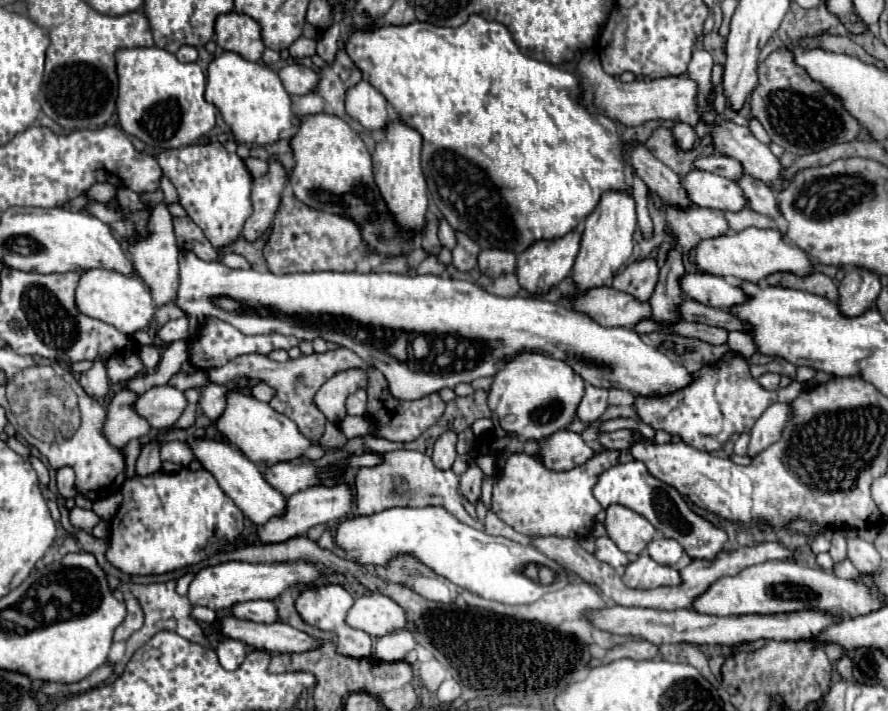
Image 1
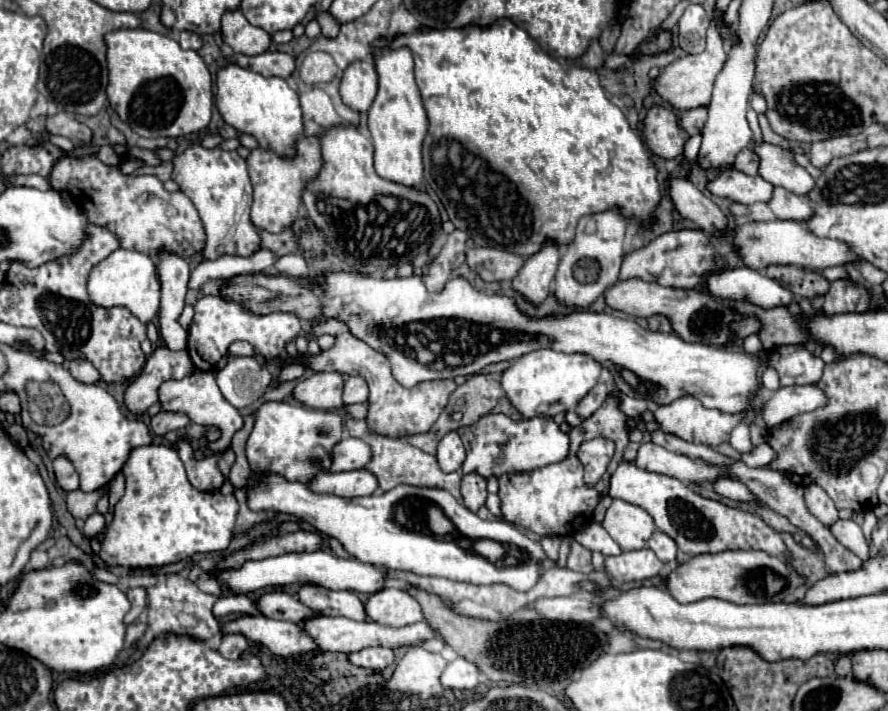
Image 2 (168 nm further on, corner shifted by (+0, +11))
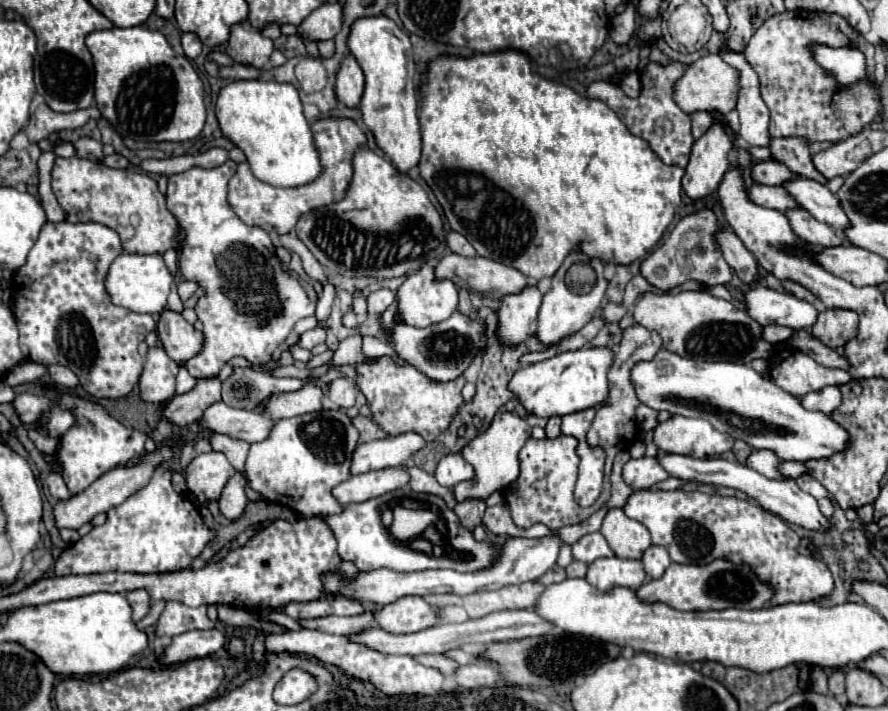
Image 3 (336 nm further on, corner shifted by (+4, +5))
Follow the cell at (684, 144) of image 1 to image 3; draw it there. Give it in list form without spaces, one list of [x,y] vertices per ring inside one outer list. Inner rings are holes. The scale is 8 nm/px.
[[[695,111],[691,115],[691,131],[693,131],[693,137],[699,139],[707,131],[707,127],[711,123],[713,123],[713,117],[707,111]]]

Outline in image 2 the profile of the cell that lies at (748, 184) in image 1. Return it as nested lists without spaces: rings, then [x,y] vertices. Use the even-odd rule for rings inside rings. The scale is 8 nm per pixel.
[[[775,187],[773,199],[767,203],[777,219],[789,219],[797,223],[807,223],[813,217],[813,203],[805,197],[789,193],[787,189]]]

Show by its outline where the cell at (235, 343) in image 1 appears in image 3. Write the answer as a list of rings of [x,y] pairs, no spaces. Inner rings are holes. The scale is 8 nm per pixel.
[[[227,161],[227,163],[223,163],[223,165],[219,165],[219,167],[213,167],[213,169],[203,169],[203,167],[191,167],[191,169],[187,169],[187,171],[183,171],[183,173],[177,173],[177,175],[171,175],[169,177],[169,185],[167,185],[167,209],[177,217],[177,221],[181,223],[181,227],[187,231],[187,243],[183,245],[183,249],[181,249],[181,255],[179,255],[179,271],[183,273],[183,277],[185,279],[189,279],[189,281],[197,281],[203,289],[205,289],[205,295],[197,301],[197,305],[195,305],[195,311],[197,311],[197,317],[199,317],[199,321],[203,323],[203,335],[205,335],[205,347],[201,349],[201,355],[195,355],[193,359],[189,359],[187,361],[187,371],[195,377],[195,379],[207,379],[207,377],[215,377],[217,373],[219,373],[219,369],[231,359],[231,357],[235,357],[235,355],[241,355],[241,357],[247,357],[251,363],[255,363],[255,365],[267,365],[269,361],[271,361],[271,355],[273,355],[273,351],[277,349],[277,345],[291,333],[291,329],[293,329],[293,325],[299,321],[299,319],[303,319],[303,317],[309,317],[309,315],[315,315],[315,303],[307,297],[307,293],[303,291],[303,287],[299,285],[299,281],[297,279],[291,279],[283,269],[281,269],[281,261],[275,257],[275,249],[273,249],[273,245],[271,245],[271,239],[269,239],[269,235],[263,231],[263,229],[259,229],[259,227],[249,227],[249,225],[245,225],[239,217],[237,217],[237,213],[229,207],[229,203],[227,203],[227,183],[229,183],[229,179],[235,175],[235,169],[237,169],[237,163],[235,161]]]

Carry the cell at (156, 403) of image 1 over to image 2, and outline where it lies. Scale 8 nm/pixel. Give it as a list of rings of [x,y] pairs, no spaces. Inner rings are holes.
[[[195,371],[193,375],[183,377],[181,381],[167,381],[165,385],[161,385],[161,393],[159,393],[159,401],[163,403],[163,409],[169,411],[183,411],[189,415],[189,419],[197,425],[205,425],[205,427],[217,427],[221,431],[221,437],[217,439],[217,445],[207,445],[213,453],[221,453],[227,451],[231,447],[231,439],[233,435],[243,427],[243,415],[239,413],[239,409],[235,409],[219,391],[215,377],[211,371]]]

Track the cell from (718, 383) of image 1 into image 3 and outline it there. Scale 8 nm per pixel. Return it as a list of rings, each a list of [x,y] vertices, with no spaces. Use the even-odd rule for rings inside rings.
[[[673,415],[655,427],[655,445],[667,453],[709,459],[733,447],[733,437],[717,431],[709,421]]]

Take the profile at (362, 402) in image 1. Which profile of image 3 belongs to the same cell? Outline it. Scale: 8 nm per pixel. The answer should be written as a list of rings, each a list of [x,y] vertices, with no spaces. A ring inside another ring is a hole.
[[[341,377],[329,385],[329,399],[333,403],[337,403],[339,407],[353,407],[355,397],[357,397],[357,387],[355,387],[353,379]]]

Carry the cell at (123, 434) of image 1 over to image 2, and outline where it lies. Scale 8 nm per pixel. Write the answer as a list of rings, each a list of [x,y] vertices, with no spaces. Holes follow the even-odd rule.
[[[157,347],[141,375],[127,387],[125,403],[133,413],[145,413],[153,403],[159,401],[159,387],[171,379],[183,379],[193,369],[189,355],[185,351],[171,351],[167,347]]]

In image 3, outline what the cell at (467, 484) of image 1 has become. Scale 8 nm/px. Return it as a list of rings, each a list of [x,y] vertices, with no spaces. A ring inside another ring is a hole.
[[[465,499],[465,503],[457,503],[453,511],[457,513],[457,517],[459,517],[463,527],[473,529],[475,525],[481,525],[485,507],[487,505],[485,505],[483,499]]]

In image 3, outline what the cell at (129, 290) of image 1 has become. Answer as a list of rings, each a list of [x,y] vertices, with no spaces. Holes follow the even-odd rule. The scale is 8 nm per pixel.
[[[119,255],[111,267],[109,275],[105,277],[105,289],[109,297],[119,307],[125,307],[135,313],[161,313],[167,307],[167,295],[171,289],[173,277],[169,275],[161,255]]]

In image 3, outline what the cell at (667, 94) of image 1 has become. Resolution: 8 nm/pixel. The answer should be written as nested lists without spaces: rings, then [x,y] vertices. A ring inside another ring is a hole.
[[[705,55],[691,63],[681,79],[677,79],[675,89],[673,89],[673,99],[675,103],[685,111],[685,113],[695,113],[695,111],[721,111],[729,113],[737,105],[737,71],[729,67],[719,55]]]

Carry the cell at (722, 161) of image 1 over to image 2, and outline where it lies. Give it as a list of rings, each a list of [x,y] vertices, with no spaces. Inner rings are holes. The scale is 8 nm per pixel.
[[[747,147],[737,155],[737,161],[733,167],[737,171],[743,171],[745,175],[757,175],[759,173],[759,157],[751,147]]]

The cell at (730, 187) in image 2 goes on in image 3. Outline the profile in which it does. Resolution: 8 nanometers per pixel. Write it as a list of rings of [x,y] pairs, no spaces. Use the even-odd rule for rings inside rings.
[[[757,183],[757,185],[747,189],[747,195],[753,203],[757,203],[761,207],[767,207],[767,209],[775,209],[775,211],[797,207],[793,197],[783,187],[769,187],[769,185],[759,185]]]

